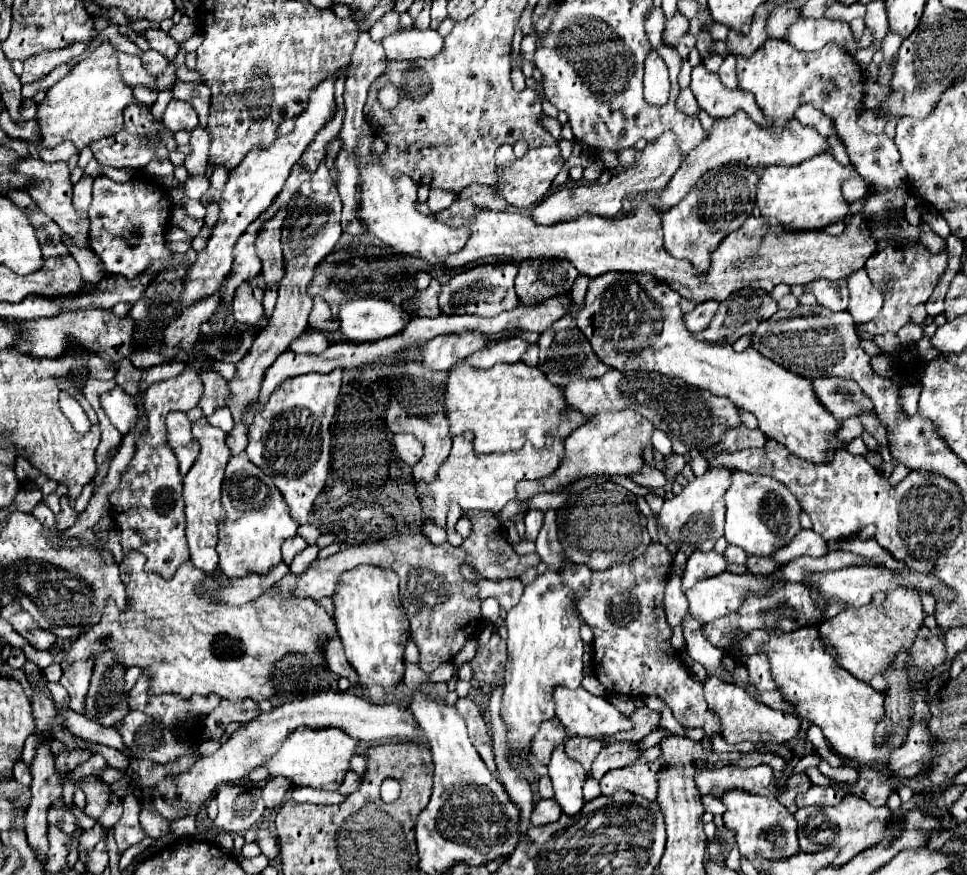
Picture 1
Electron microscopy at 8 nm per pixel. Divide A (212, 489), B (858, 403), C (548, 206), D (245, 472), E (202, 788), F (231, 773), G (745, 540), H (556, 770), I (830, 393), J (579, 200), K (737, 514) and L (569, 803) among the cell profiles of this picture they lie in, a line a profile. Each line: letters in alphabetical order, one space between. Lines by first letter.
A
B I
C J
D
E F
G K
H L

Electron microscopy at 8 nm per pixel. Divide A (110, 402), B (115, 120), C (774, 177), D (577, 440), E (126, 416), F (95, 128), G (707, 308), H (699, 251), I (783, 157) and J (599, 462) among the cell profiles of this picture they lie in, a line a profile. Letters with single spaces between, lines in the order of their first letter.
A E
B F
C
D J
G
H
I

